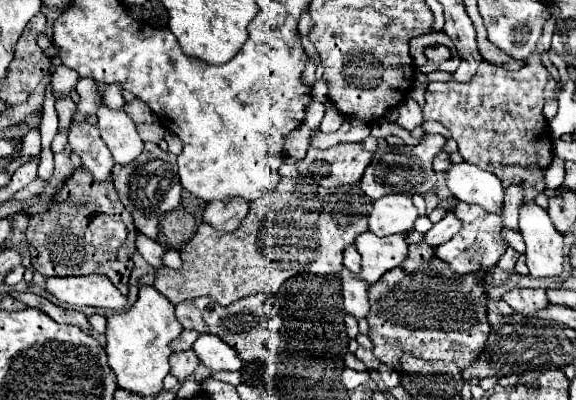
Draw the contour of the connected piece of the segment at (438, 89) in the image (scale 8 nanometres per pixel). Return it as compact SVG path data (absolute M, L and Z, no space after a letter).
M550 16L538 52L526 60L526 68L520 72L508 72L492 64L480 66L474 80L466 84L454 80L430 82L422 108L426 120L438 120L450 130L466 162L494 172L506 186L522 184L528 192L528 200L534 200L534 196L544 190L544 170L552 162L552 138L548 136L550 130L542 114L548 70L540 54L550 48L554 28L556 20Z

